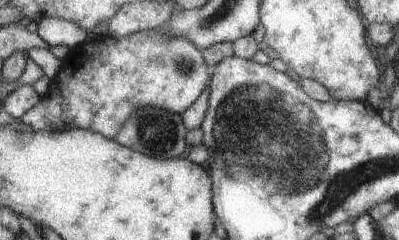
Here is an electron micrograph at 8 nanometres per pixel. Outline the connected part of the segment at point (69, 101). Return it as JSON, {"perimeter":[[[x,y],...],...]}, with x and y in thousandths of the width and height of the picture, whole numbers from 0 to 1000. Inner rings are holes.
{"perimeter":[[[356,125],[291,163],[251,146],[175,204],[155,246],[148,300],[128,329],[123,383],[70,458],[50,496],[65,533],[83,542],[153,546],[193,529],[248,554],[271,579],[286,579],[303,525],[326,496],[326,479],[351,450],[409,454],[441,479],[456,479],[491,417],[519,379],[531,321],[531,283],[514,258],[509,208],[461,150],[419,154],[414,129]]]}

